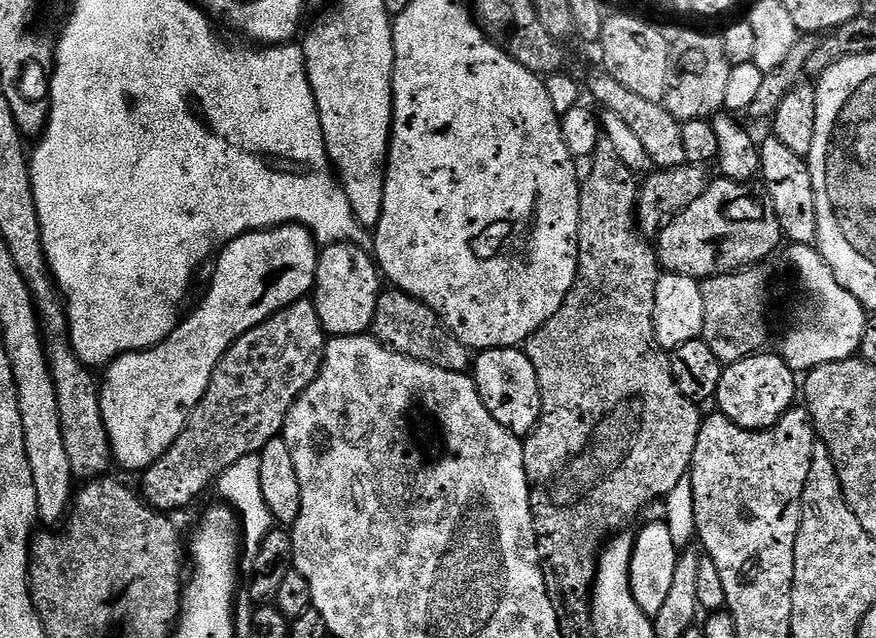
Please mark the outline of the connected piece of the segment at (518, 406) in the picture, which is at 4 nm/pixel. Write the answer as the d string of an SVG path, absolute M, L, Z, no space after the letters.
M516 346L481 351L474 360L474 379L486 410L490 410L507 432L526 438L536 429L544 411L544 399L540 396L538 374L527 351Z

